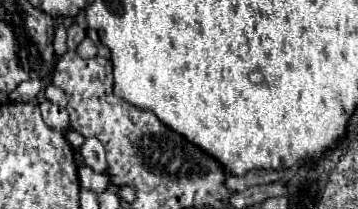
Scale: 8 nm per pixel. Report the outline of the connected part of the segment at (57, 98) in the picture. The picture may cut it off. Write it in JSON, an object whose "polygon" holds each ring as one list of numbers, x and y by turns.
{"polygon":[[48,85,48,87,46,87,44,97,46,97,48,101,52,101,52,103,60,105,60,107,64,107,64,105,68,103,68,101,66,101,66,95,62,93,62,89,58,89,58,87,54,87,54,85]]}

